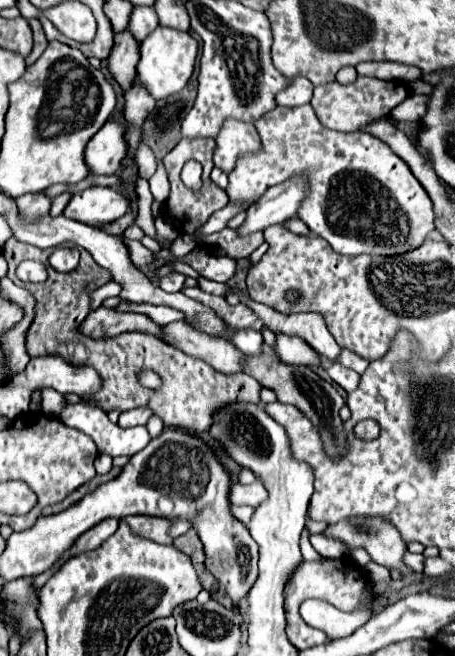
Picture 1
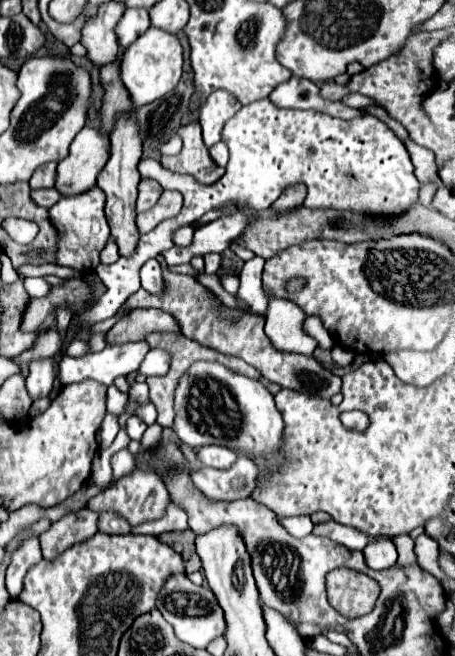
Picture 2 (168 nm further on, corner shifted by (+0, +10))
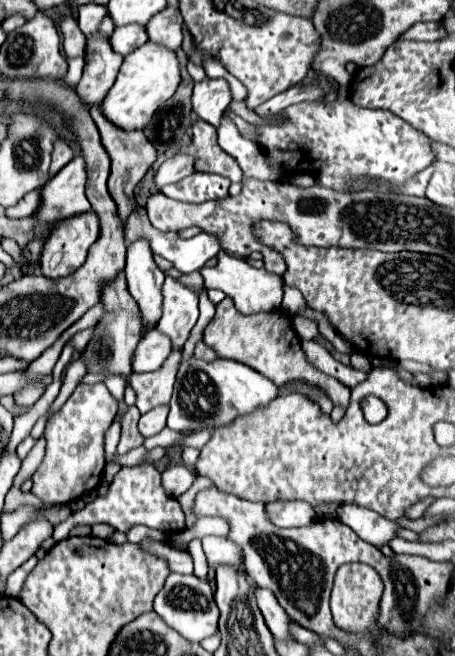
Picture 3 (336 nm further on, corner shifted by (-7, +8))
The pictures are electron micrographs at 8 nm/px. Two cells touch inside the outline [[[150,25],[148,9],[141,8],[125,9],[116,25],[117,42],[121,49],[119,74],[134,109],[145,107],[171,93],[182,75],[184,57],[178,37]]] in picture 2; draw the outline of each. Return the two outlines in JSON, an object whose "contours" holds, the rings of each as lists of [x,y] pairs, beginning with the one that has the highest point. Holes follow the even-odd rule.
{"contours":[[[[125,9],[116,25],[117,42],[121,50],[124,50],[135,42],[141,34],[144,34],[151,25],[148,9]]],[[[149,27],[128,48],[121,50],[119,74],[134,109],[145,107],[146,104],[163,98],[177,86],[184,63],[183,48],[177,38],[176,34]]]]}

